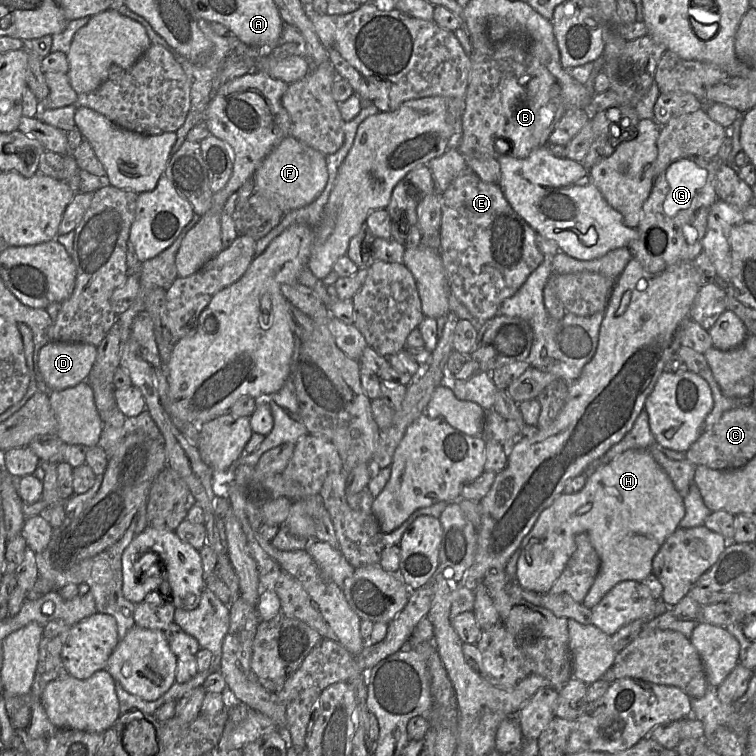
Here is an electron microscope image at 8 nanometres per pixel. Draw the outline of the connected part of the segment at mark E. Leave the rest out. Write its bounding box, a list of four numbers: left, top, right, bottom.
[440,170,544,325]

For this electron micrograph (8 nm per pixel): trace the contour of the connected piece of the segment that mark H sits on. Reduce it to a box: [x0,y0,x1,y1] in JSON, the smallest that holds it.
[516,449,684,609]

